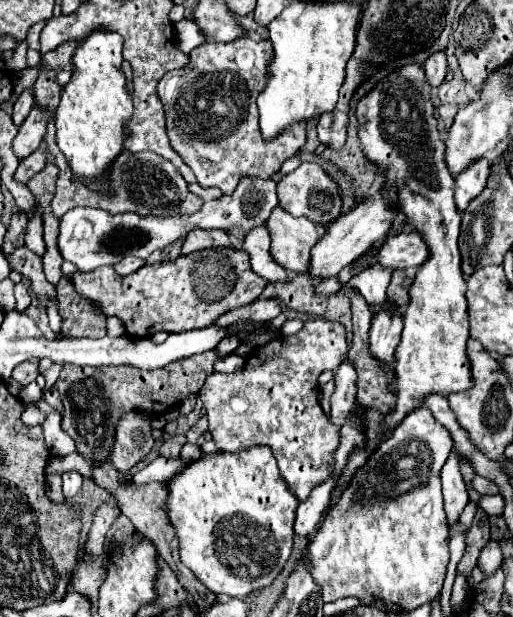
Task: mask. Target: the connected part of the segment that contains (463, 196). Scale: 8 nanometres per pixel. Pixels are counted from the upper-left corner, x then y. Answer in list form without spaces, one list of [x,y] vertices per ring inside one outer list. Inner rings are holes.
[[[480,159],[480,161],[472,163],[464,173],[460,173],[456,177],[454,201],[456,201],[456,207],[460,209],[460,213],[464,213],[468,203],[484,191],[490,167],[492,167],[492,163],[488,159]]]

